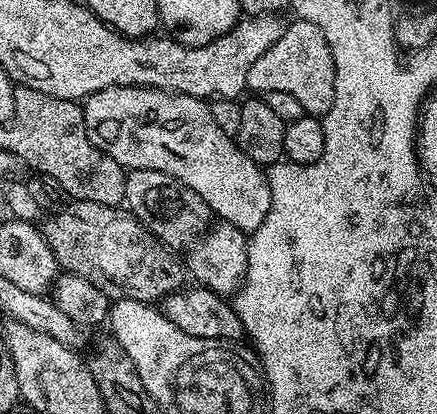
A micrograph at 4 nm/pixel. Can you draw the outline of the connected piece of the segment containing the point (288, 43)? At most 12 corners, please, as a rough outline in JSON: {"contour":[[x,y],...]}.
{"contour":[[291,21],[252,64],[246,90],[289,92],[327,114],[336,68],[324,32]]}

